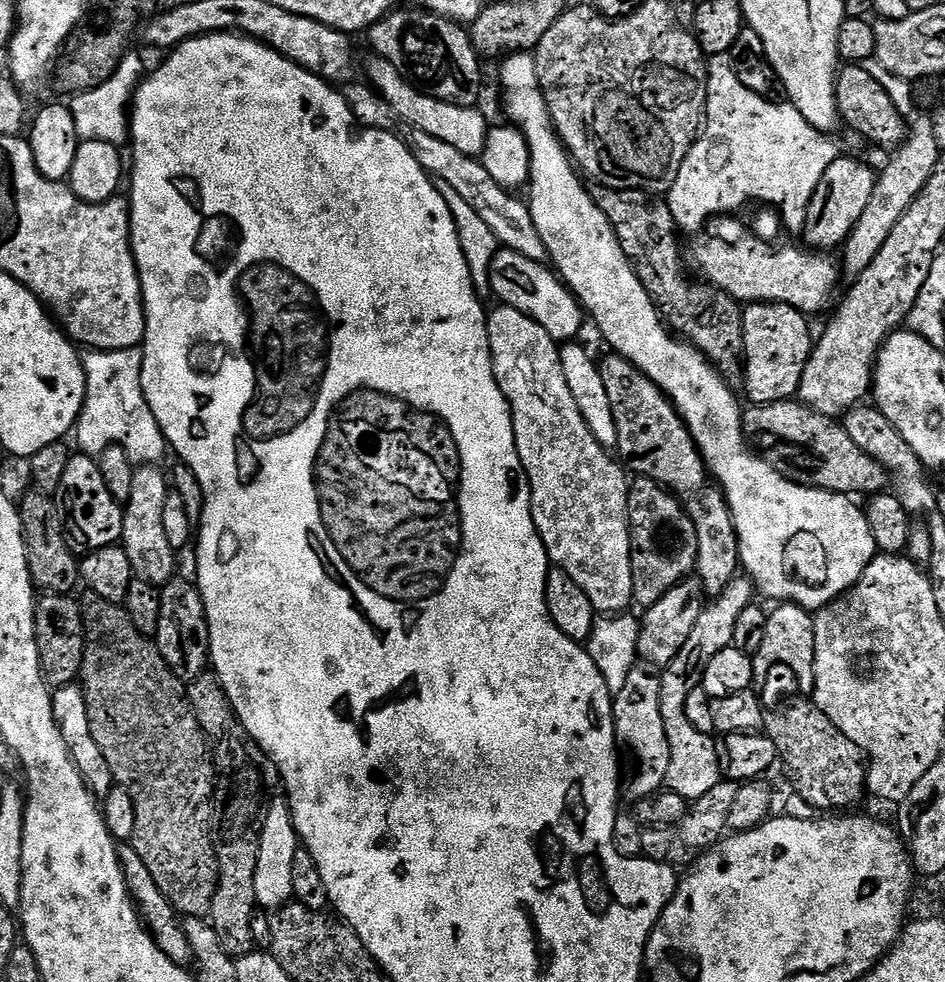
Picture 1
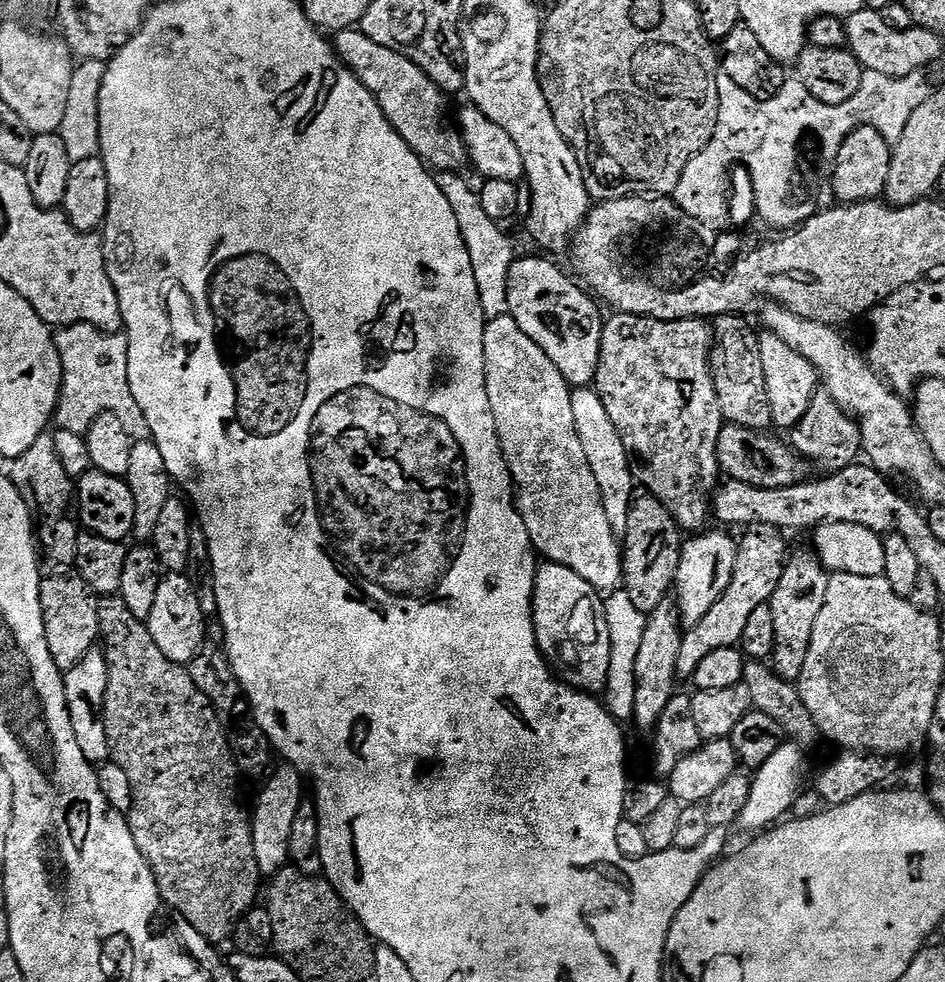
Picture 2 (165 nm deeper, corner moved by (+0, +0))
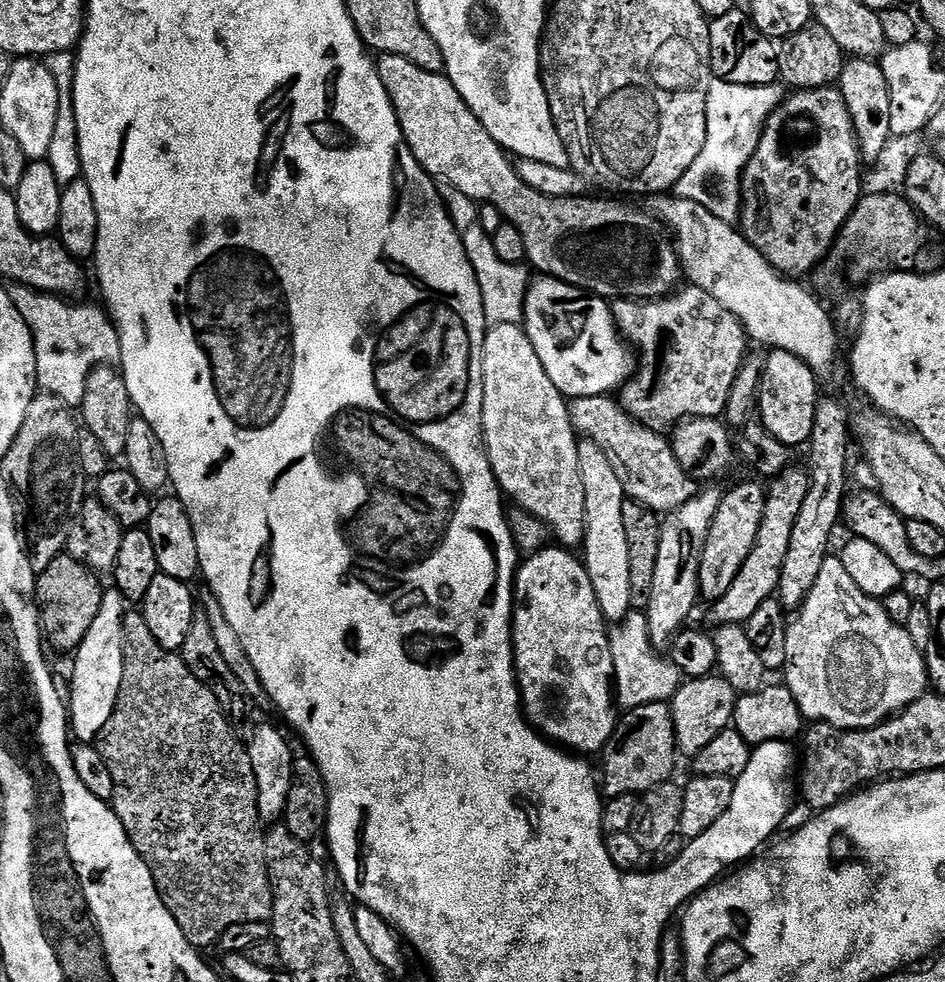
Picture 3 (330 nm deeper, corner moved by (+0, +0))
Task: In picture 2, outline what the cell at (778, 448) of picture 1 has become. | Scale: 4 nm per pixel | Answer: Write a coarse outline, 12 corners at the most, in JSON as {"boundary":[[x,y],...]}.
{"boundary":[[725,423],[718,462],[759,488],[803,484],[805,461],[776,436]]}

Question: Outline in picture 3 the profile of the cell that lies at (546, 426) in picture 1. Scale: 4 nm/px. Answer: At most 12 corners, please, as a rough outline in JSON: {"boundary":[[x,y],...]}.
{"boundary":[[520,324],[482,346],[484,450],[557,545],[584,542],[569,401]]}

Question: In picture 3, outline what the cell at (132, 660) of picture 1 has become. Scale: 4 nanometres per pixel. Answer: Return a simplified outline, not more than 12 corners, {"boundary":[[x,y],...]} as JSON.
{"boundary":[[124,613],[110,807],[193,948],[268,924],[256,771]]}

